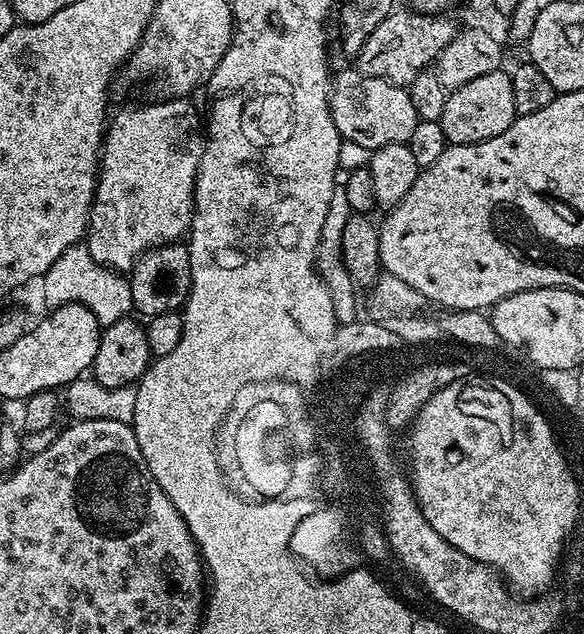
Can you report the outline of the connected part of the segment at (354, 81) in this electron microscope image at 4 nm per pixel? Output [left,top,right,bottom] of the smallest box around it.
[329,66,418,149]

